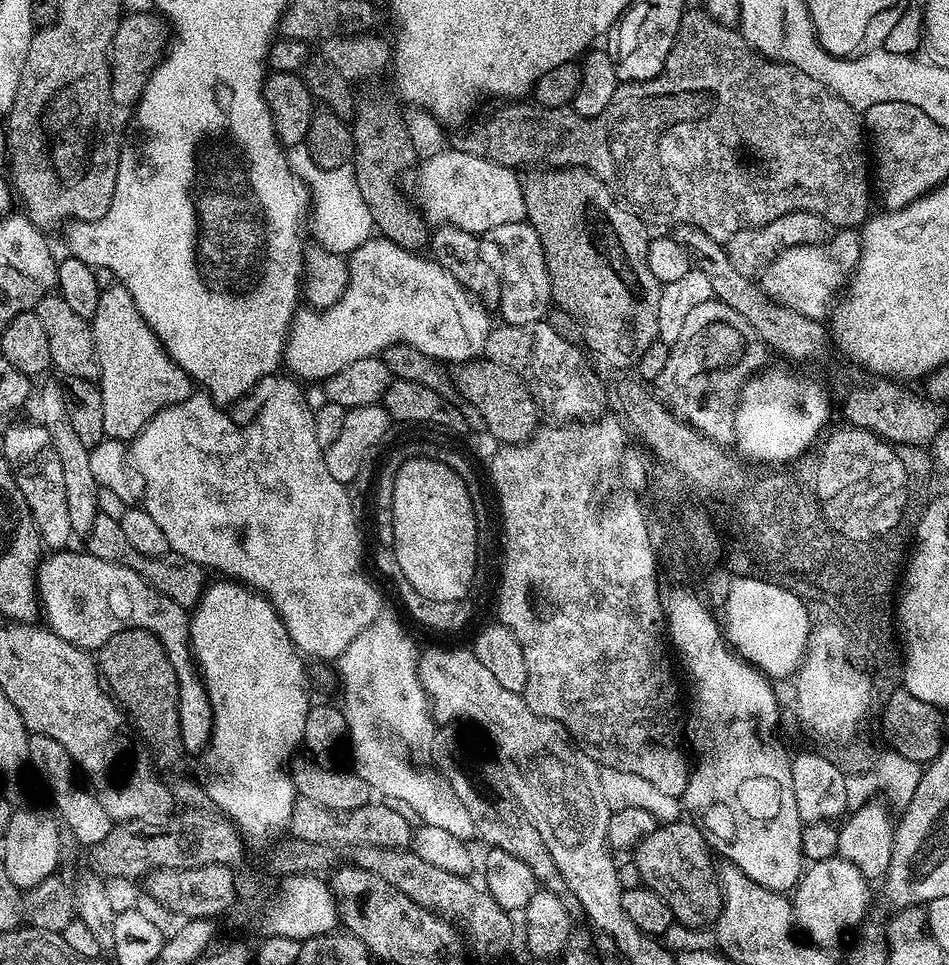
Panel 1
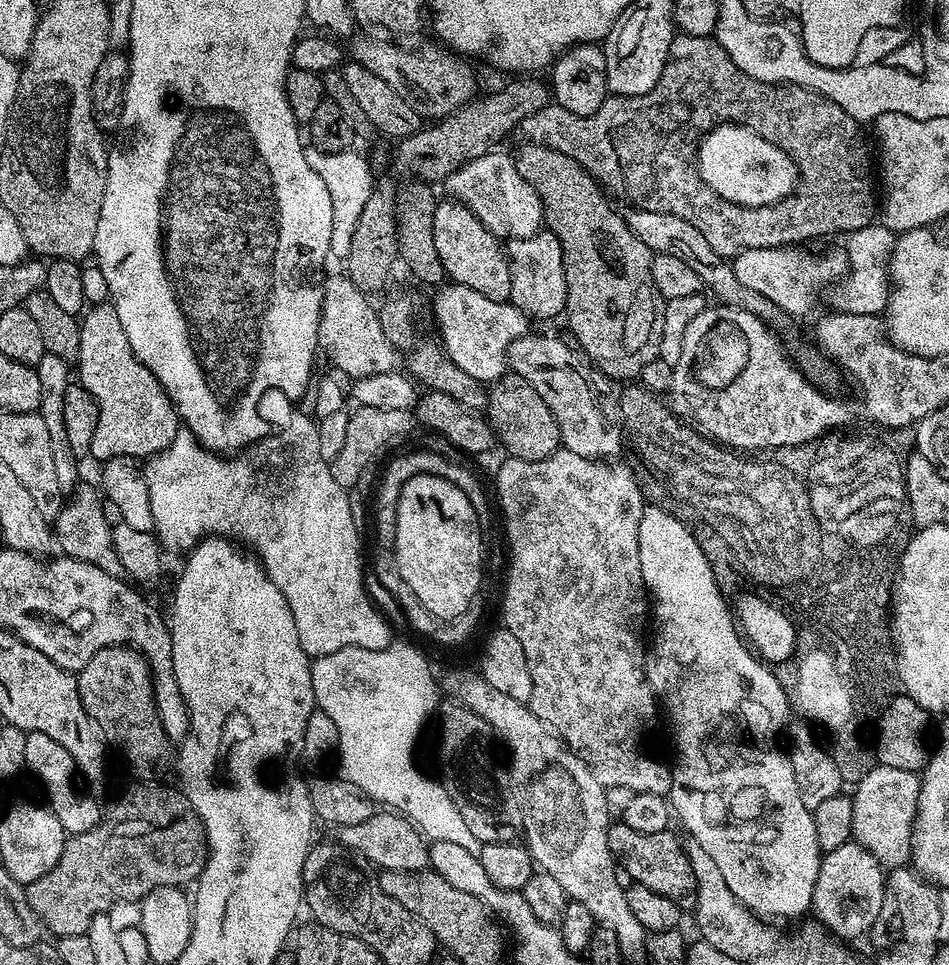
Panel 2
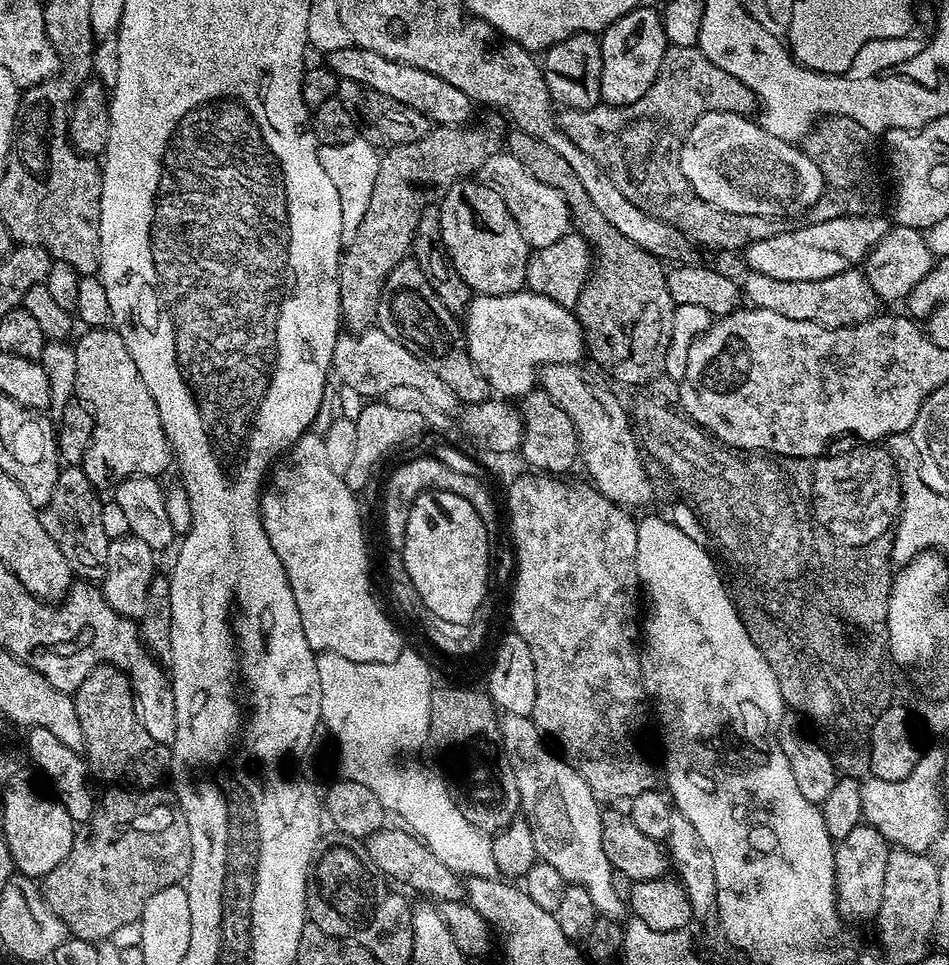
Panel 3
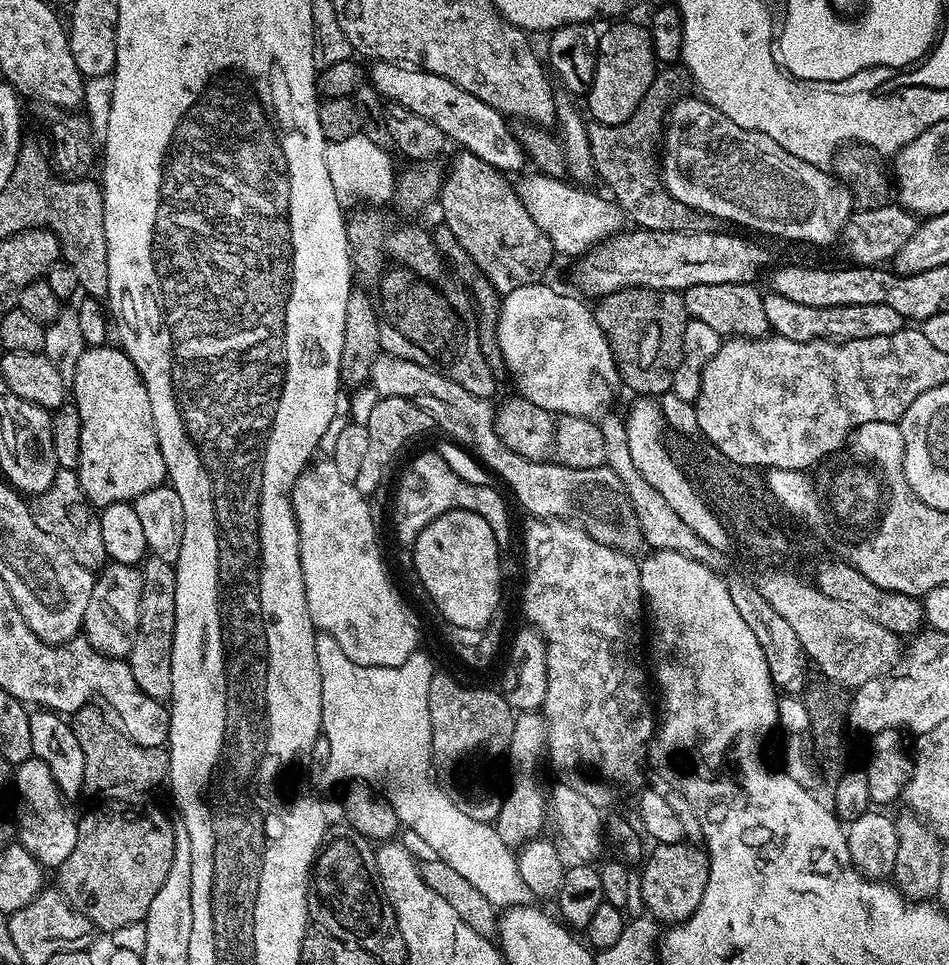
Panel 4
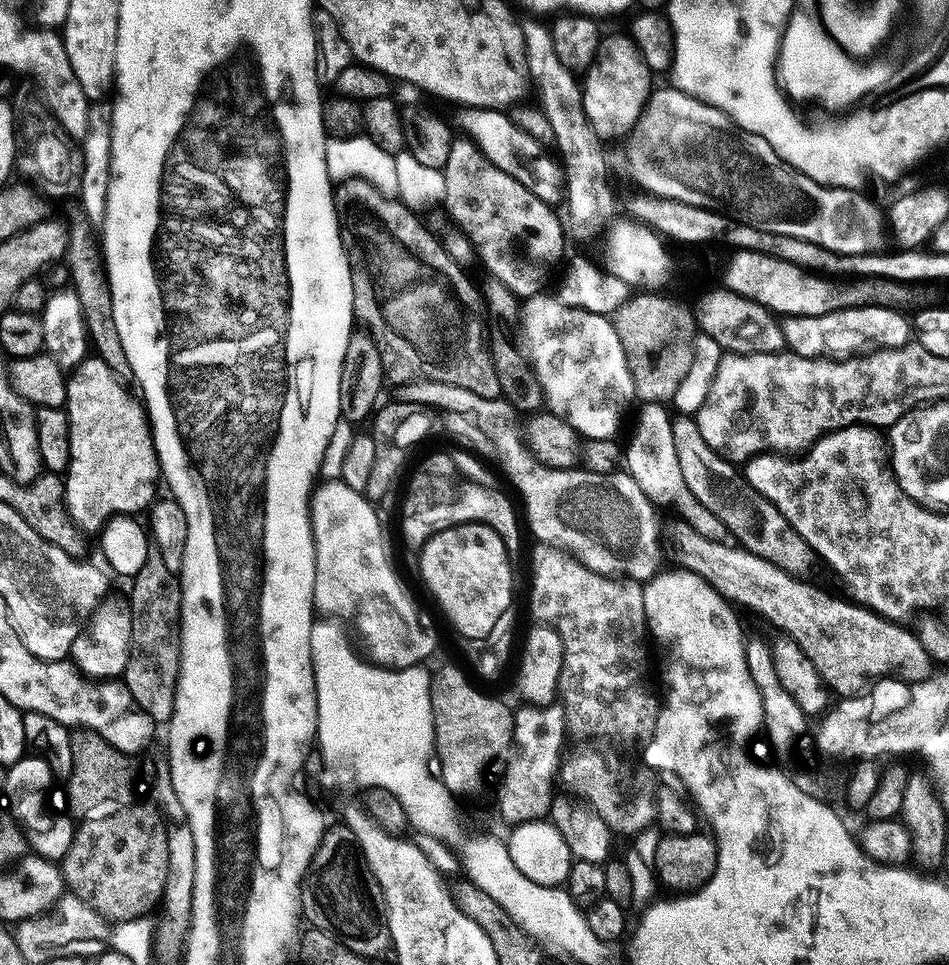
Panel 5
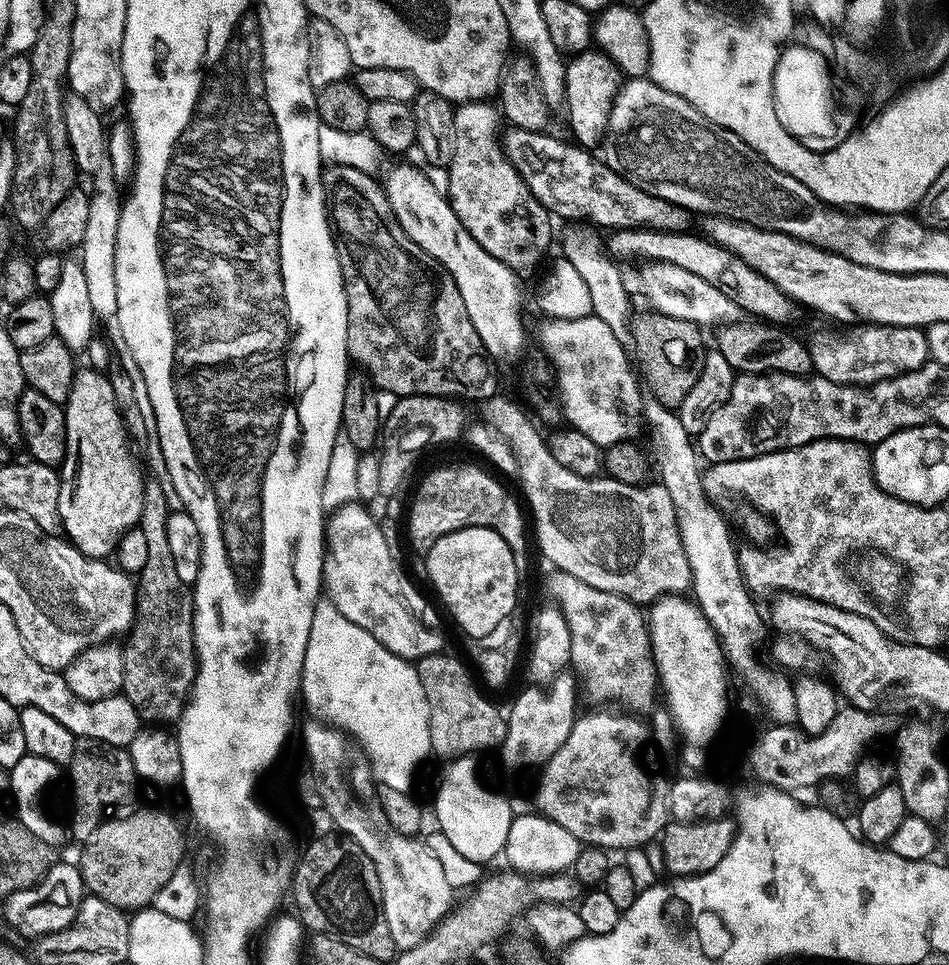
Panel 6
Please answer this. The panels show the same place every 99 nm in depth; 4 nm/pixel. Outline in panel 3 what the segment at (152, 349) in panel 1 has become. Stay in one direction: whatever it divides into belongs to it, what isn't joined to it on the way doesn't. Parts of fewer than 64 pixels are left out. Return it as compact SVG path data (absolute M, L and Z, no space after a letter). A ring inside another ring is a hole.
M112 326L92 328L80 341L78 340L74 344L77 354L76 392L79 399L91 408L92 417L96 420L92 441L86 450L86 458L82 465L92 487L103 490L108 483L111 485L129 476L159 477L160 472L167 470L168 459L171 461L174 453L164 432L158 406L146 382L142 382L142 374L138 374L138 366L134 366L134 358L130 358L130 350L126 350L126 342Z

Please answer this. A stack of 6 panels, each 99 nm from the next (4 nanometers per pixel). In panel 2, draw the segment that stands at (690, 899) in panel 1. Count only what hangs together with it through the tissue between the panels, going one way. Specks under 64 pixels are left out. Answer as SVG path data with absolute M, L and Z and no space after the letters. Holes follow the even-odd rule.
M612 822L608 826L608 849L613 861L624 866L632 883L641 884L666 898L677 902L691 897L696 890L696 879L690 870L688 853L685 845L674 834L675 831L658 834L642 834L638 830L630 830L623 822Z

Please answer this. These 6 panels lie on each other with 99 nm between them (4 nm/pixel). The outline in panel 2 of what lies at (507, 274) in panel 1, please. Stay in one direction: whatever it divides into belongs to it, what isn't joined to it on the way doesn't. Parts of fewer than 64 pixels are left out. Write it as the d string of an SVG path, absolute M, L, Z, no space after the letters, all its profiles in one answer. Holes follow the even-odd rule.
M542 230L530 238L509 239L506 251L512 266L511 304L533 321L552 320L559 312L561 315L568 306L568 286L560 239L551 230Z

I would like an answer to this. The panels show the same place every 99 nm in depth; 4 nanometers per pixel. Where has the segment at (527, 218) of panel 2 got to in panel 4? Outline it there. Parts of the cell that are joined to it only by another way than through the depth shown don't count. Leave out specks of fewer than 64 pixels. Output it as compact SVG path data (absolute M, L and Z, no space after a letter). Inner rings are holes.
M521 175L515 181L514 187L522 206L530 210L530 218L538 222L540 229L550 238L553 253L571 258L579 258L601 240L607 240L621 231L626 217L615 203L603 200L592 192L583 192L583 187L573 186L567 179L555 176ZM524 176L524 177L523 177ZM568 184L569 185L568 185ZM576 187L576 188L571 188ZM608 203L608 204L607 204Z

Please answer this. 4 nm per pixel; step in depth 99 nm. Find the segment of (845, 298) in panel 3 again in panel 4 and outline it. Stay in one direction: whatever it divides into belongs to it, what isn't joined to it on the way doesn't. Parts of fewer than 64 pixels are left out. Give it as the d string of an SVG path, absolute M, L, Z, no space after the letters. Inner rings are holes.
M769 291L763 299L769 329L777 336L798 342L825 338L833 342L874 338L878 334L894 334L906 324L894 306L802 306L802 302L790 302L790 298L782 298L773 291Z

